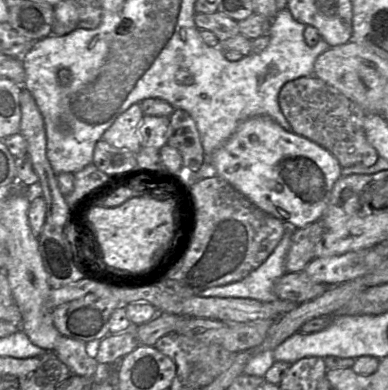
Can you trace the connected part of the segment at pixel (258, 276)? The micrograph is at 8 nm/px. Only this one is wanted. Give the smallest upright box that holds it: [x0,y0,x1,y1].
[199,228,292,302]

